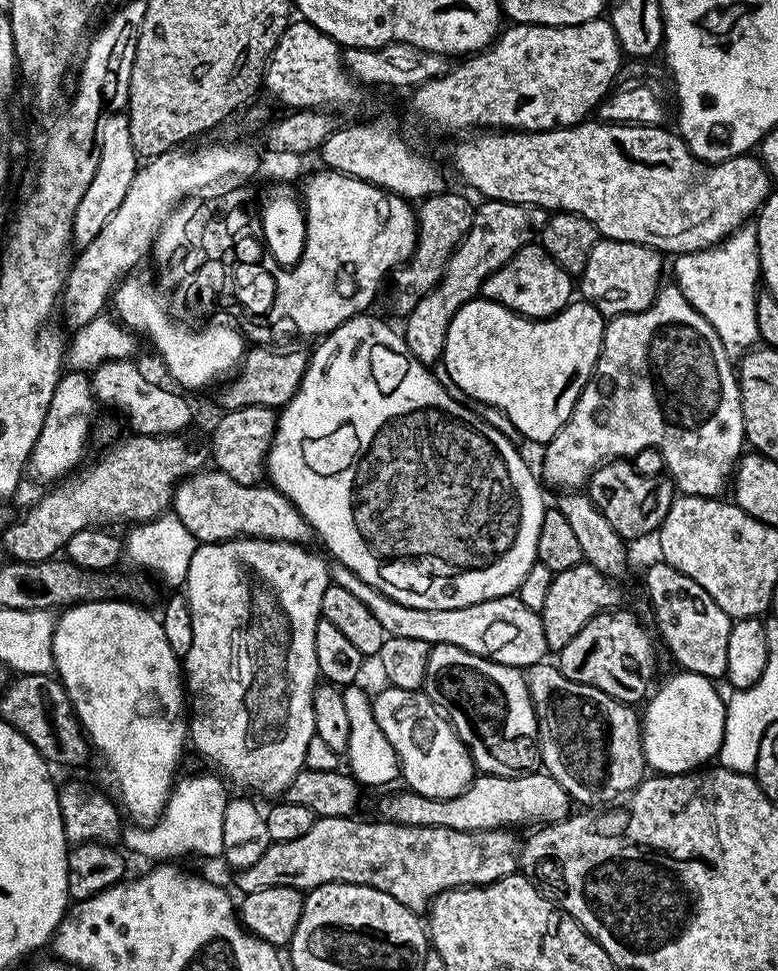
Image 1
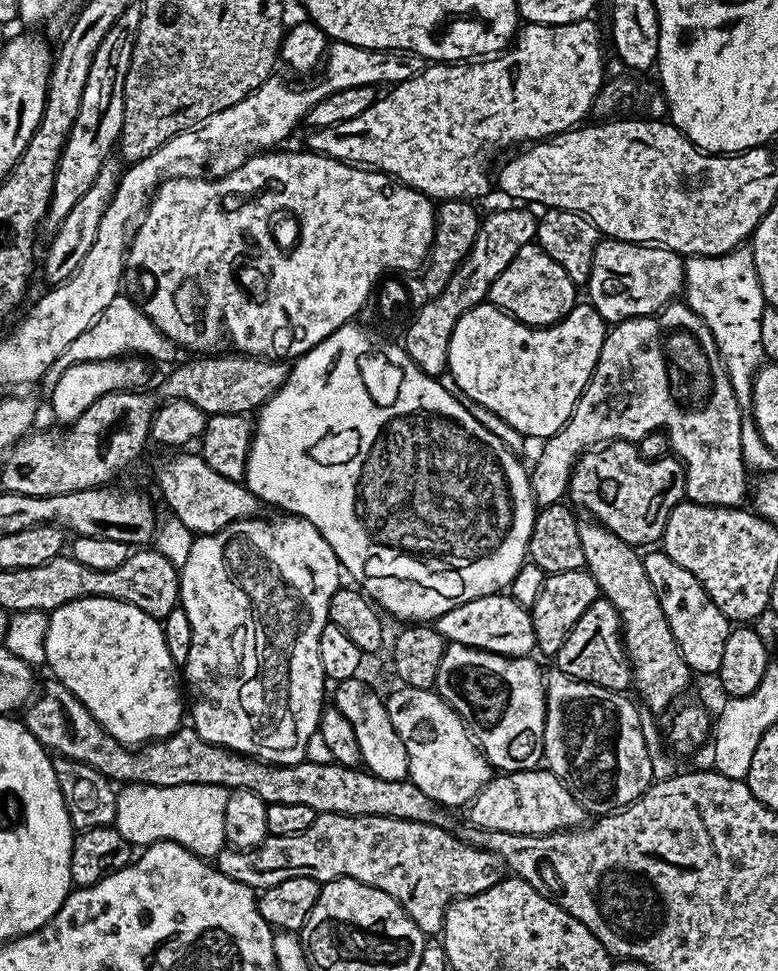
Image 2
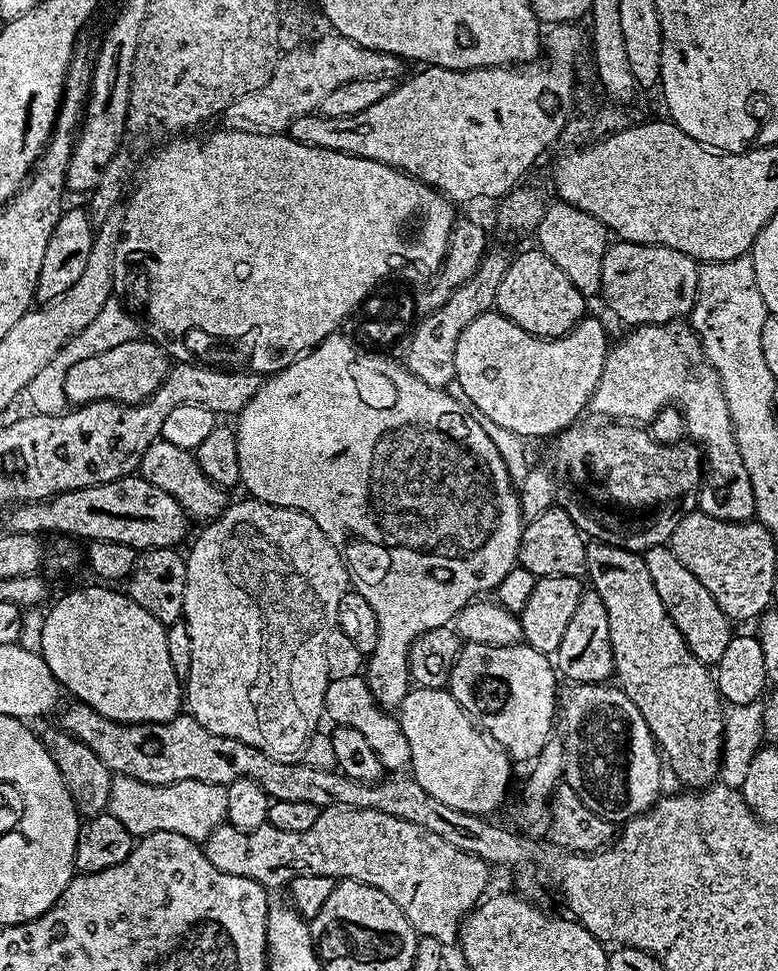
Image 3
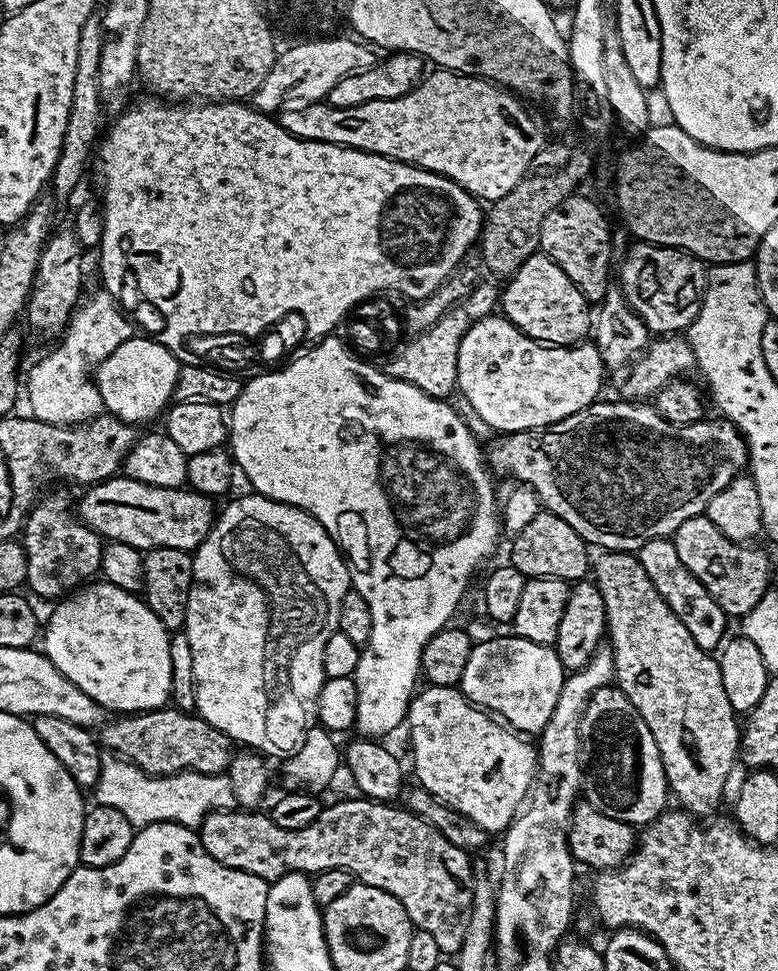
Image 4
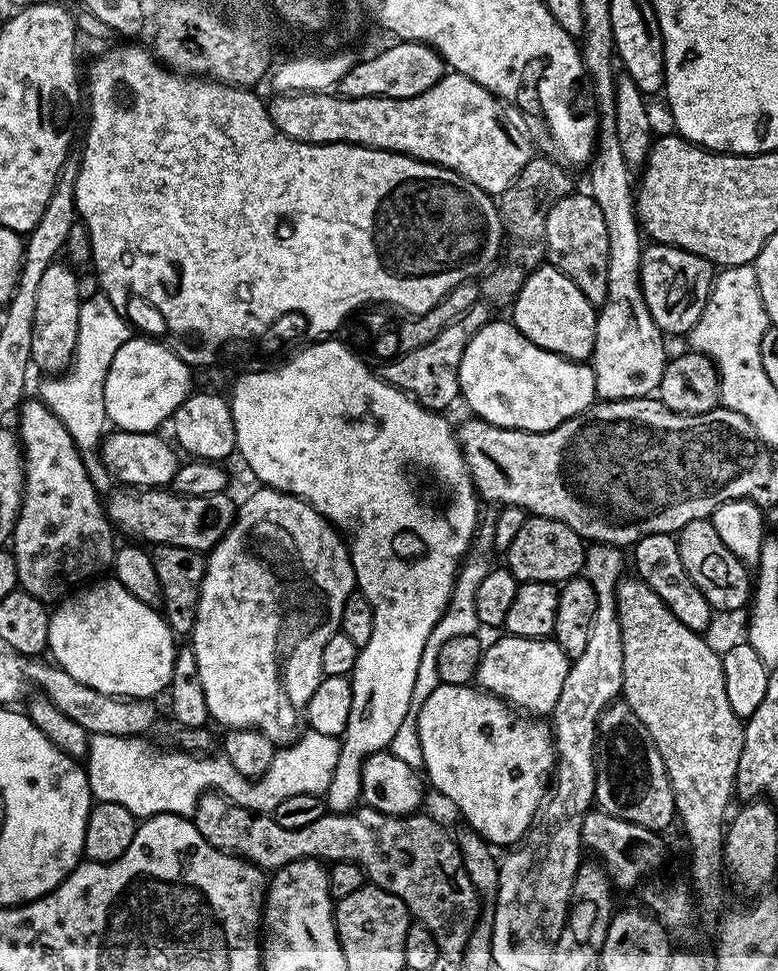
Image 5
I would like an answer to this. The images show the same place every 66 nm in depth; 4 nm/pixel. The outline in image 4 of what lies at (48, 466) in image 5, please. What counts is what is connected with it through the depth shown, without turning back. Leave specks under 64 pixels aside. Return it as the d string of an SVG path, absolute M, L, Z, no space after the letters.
M52 492L45 500L44 497L37 499L24 522L22 543L26 554L26 588L33 597L59 601L100 572L104 549L102 537L89 528L73 508L73 501L72 504L68 501L66 493Z

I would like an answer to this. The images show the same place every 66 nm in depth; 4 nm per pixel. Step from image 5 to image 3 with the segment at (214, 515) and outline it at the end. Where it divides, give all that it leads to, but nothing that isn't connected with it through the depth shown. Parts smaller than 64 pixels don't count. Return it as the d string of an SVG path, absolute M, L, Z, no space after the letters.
M139 474L123 476L105 484L79 488L73 492L59 492L56 496L49 496L47 500L34 500L31 504L17 504L7 516L6 528L10 532L56 532L52 534L65 534L84 542L122 542L137 550L179 545L178 542L187 534L190 523L188 513L174 497L166 494L166 490L158 490L158 486L146 482Z

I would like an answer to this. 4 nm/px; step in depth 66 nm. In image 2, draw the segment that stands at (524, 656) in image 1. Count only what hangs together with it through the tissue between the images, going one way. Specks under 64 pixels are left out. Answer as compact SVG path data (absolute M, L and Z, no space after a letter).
M497 594L474 598L474 602L462 602L462 606L454 606L454 610L446 610L434 621L434 627L438 634L444 636L445 641L453 644L461 644L467 648L477 648L483 652L493 652L503 656L532 656L536 652L536 639L534 638L534 622L531 611L518 602L514 602L511 594Z

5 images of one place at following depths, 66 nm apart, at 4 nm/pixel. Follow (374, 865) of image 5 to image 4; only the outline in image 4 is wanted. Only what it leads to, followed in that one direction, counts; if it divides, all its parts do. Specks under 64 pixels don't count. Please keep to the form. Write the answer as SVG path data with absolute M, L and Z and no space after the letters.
M355 798L356 800L340 800L337 804L321 807L318 818L314 818L314 822L310 822L310 826L302 826L302 830L282 830L282 826L278 826L272 820L271 815L265 814L260 810L217 810L208 813L204 821L201 822L198 829L200 833L200 841L202 846L206 846L206 854L210 854L210 858L218 858L218 862L222 862L222 866L233 868L234 870L246 870L246 874L258 874L258 878L269 882L282 878L291 872L302 872L305 874L319 874L326 870L346 870L352 873L353 877L361 884L369 884L378 890L386 890L386 894L394 894L394 898L398 898L398 902L402 902L402 906L406 910L408 917L412 919L416 928L426 930L426 934L431 934L438 941L438 950L441 954L455 954L459 952L462 946L462 938L466 938L466 926L470 918L470 910L472 909L472 860L469 853L463 848L454 846L454 842L450 842L450 838L446 838L434 826L430 826L430 822L426 822L421 816L416 816L413 812L409 812L407 807L397 805L392 802L381 802L379 800L370 800L367 798Z

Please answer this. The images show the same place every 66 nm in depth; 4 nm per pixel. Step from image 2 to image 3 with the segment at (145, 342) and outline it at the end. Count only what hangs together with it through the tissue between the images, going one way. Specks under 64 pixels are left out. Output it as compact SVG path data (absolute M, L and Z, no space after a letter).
M114 296L109 297L106 305L102 306L102 310L98 312L89 326L84 327L78 335L72 336L64 344L62 350L46 366L38 370L38 373L31 379L26 389L26 397L28 396L33 406L31 409L37 415L57 416L65 411L68 404L65 398L65 378L68 370L76 362L82 362L86 358L93 357L94 354L105 353L106 350L114 349L137 337L135 317L123 306L121 301L119 303L116 299L117 297Z

